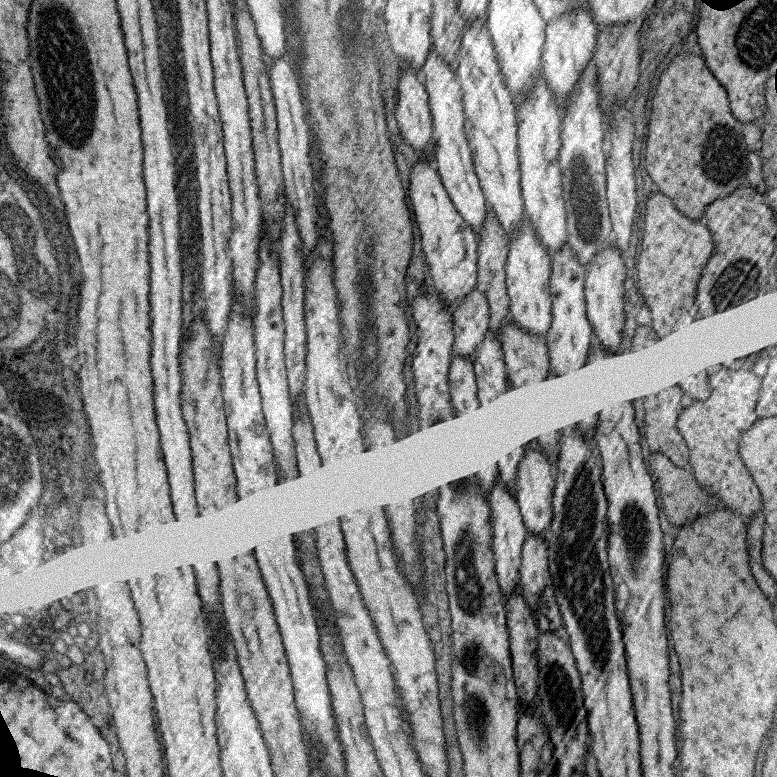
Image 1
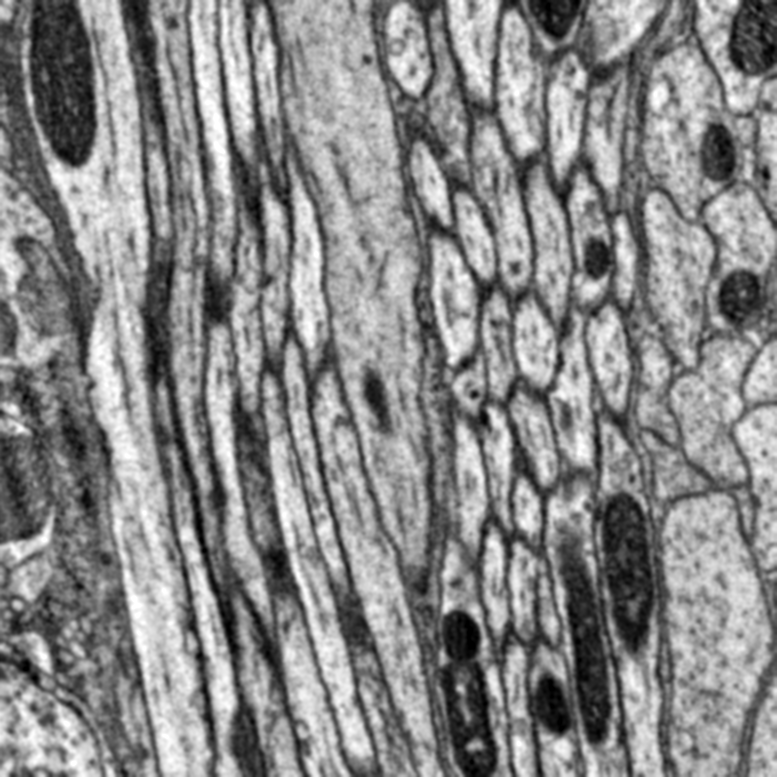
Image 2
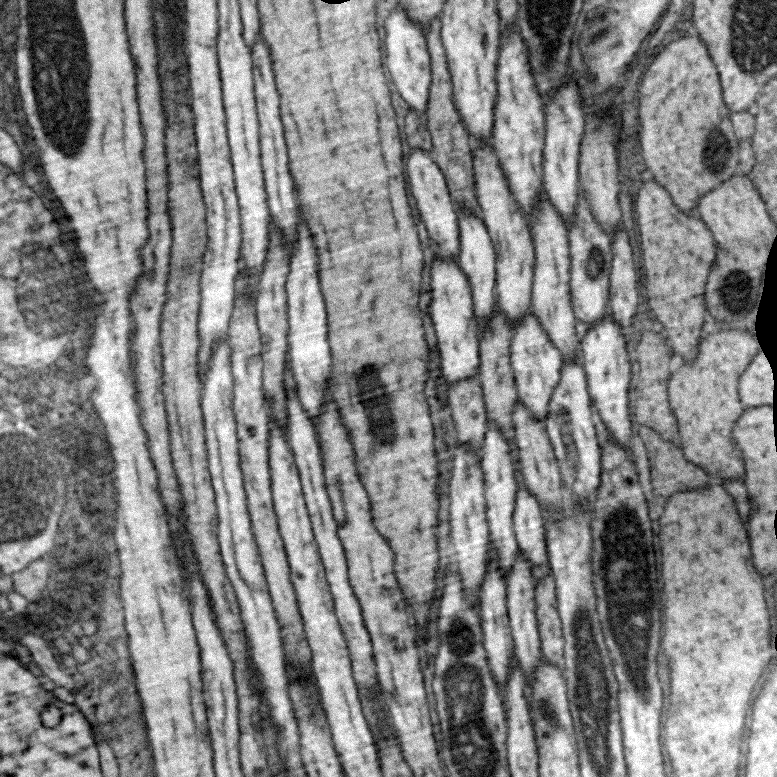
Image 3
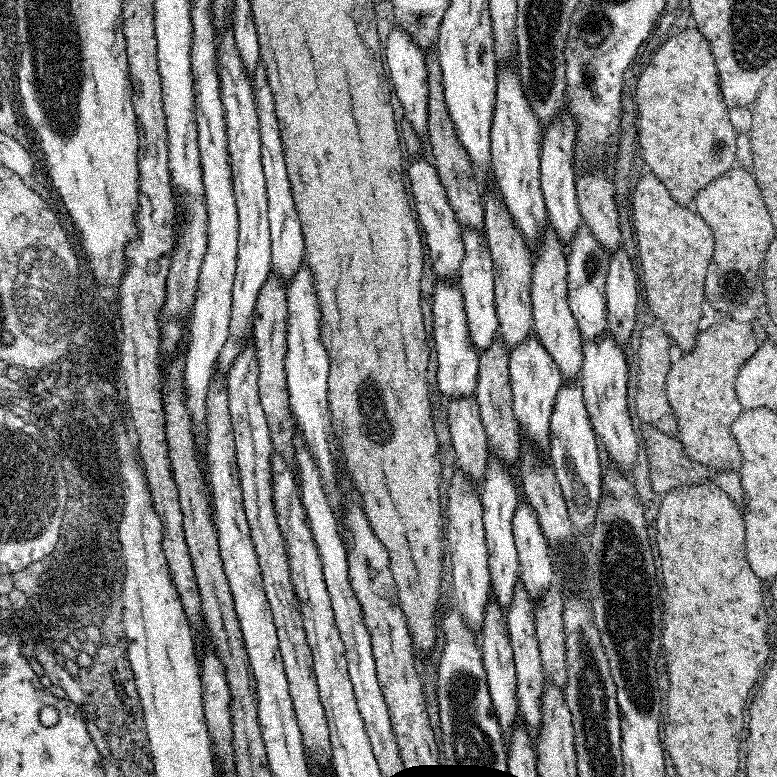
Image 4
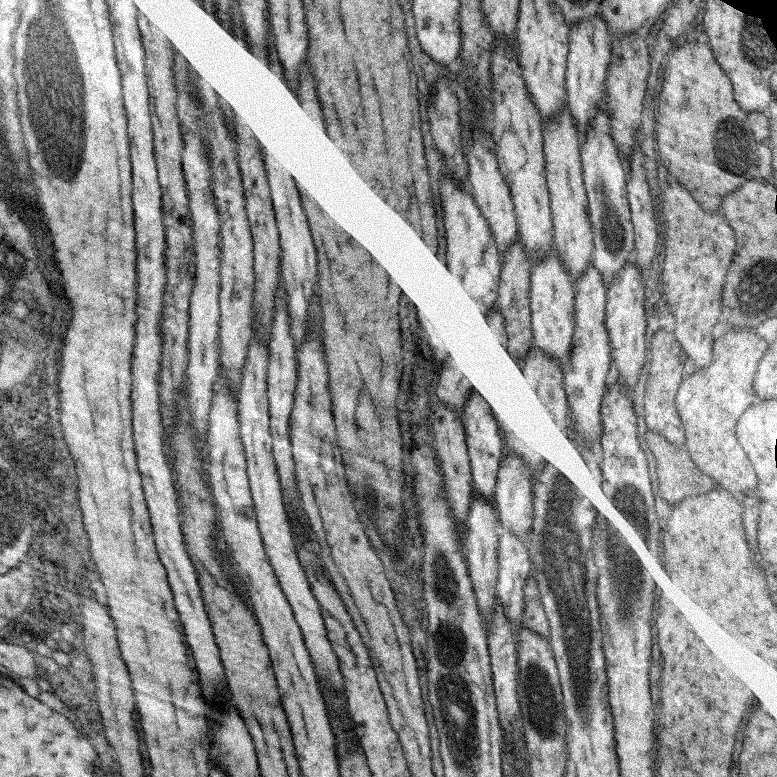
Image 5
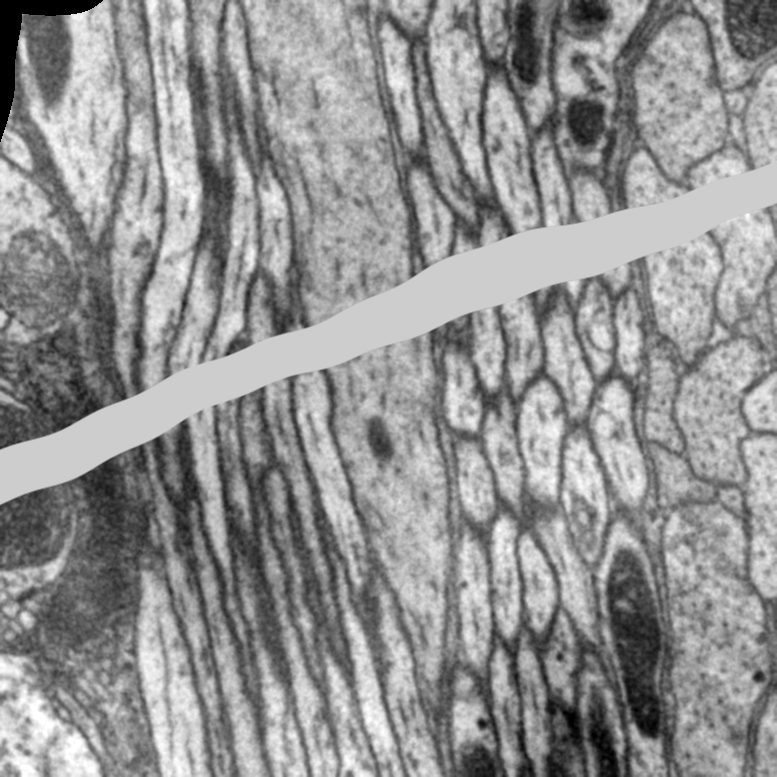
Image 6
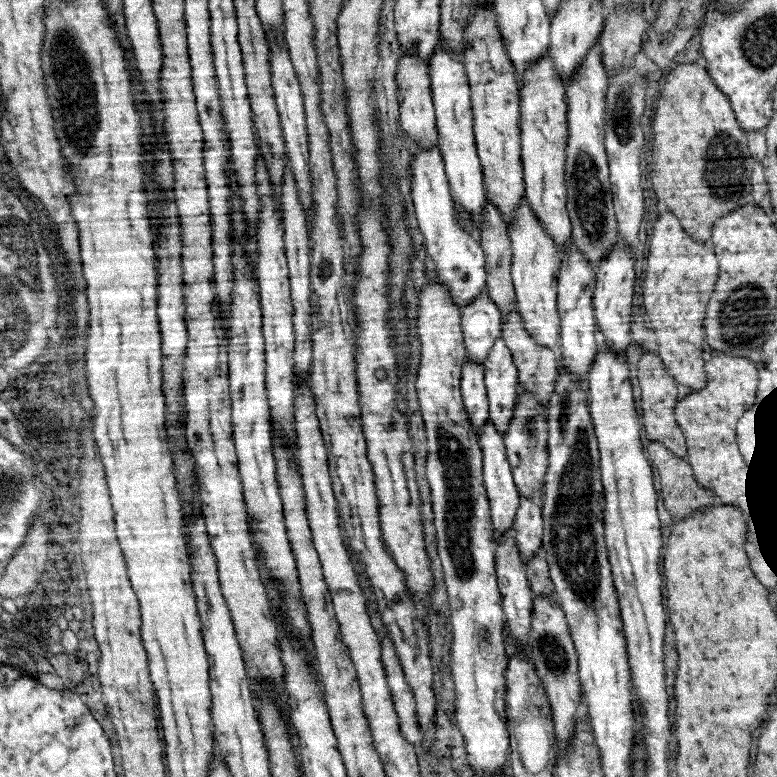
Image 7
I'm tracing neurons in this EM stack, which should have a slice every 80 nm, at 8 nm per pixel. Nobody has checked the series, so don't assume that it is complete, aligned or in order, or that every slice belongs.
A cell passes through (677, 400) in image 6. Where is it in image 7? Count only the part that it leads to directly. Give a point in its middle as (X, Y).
(707, 419)

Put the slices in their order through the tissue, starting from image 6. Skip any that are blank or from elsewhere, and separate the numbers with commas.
6, 4, 3, 2, 5, 1, 7

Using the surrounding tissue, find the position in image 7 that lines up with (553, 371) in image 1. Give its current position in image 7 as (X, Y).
(560, 392)

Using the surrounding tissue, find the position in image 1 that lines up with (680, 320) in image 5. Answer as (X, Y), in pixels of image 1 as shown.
(658, 312)

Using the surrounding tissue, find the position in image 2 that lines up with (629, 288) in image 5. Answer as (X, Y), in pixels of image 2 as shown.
(611, 304)

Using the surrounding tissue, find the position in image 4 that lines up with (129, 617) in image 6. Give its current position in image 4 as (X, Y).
(120, 593)

